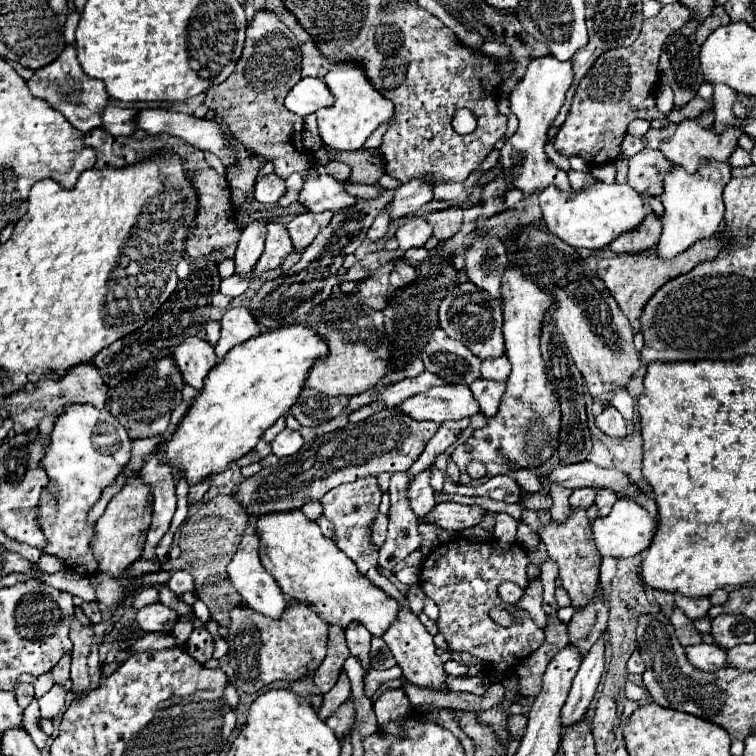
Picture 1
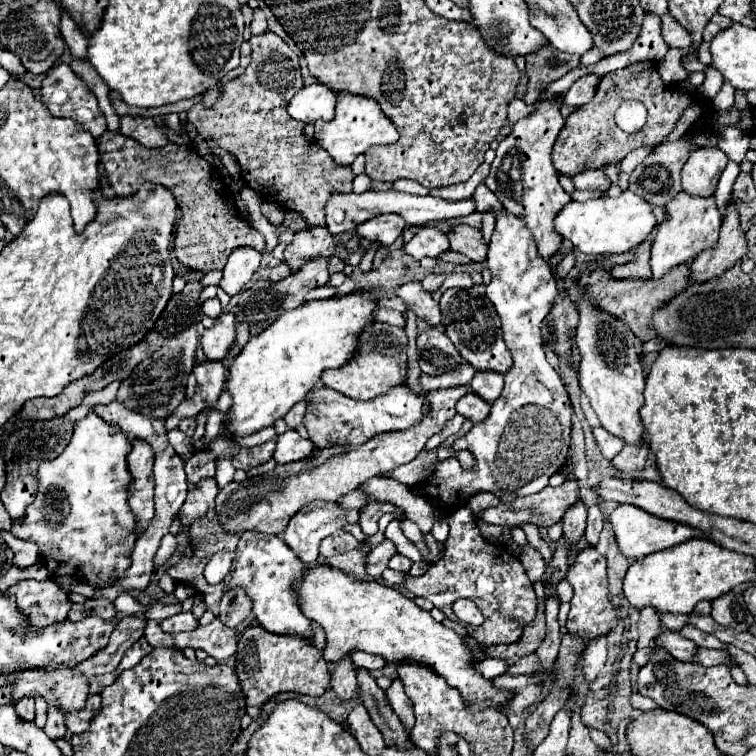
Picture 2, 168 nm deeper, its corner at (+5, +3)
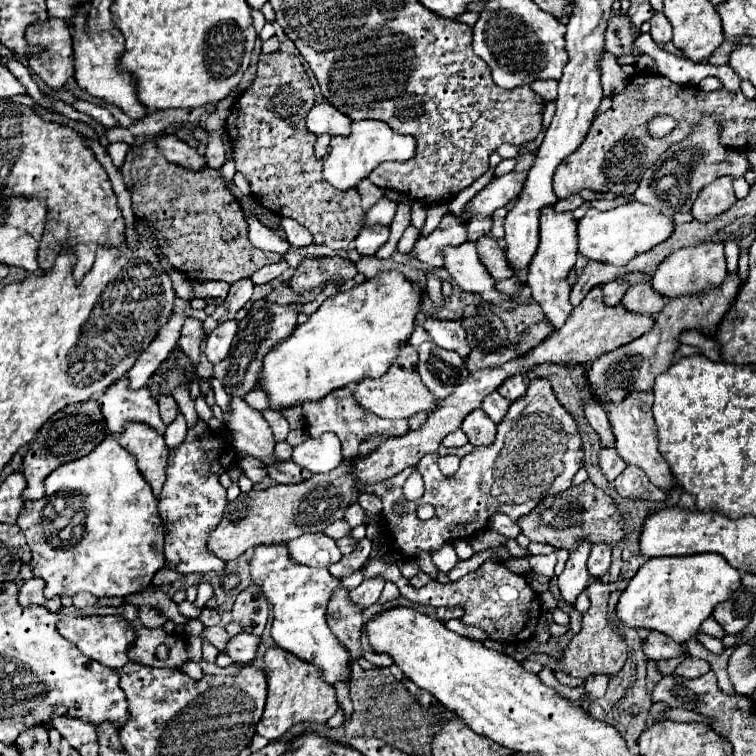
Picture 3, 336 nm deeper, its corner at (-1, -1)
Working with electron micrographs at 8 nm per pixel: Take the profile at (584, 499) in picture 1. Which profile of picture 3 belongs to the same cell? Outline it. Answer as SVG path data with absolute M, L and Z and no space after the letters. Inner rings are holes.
M580 542L576 550L570 552L570 558L566 562L564 572L558 576L558 588L560 588L560 596L566 604L574 606L576 598L580 596L580 592L586 588L590 576L586 570L586 560L590 554L590 542Z

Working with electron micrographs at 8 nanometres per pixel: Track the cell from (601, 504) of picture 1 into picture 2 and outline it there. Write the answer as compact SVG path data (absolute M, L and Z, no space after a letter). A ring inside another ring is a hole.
M592 504L588 508L588 524L586 524L586 542L596 546L598 544L598 536L602 532L602 526L604 526L604 516L602 516L602 510L598 504Z

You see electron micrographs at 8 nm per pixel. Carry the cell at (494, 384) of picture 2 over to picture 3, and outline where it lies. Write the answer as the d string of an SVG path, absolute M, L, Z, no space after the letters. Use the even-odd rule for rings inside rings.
M492 392L490 396L486 396L486 400L482 402L482 410L486 412L486 416L494 422L494 424L500 424L502 418L506 416L508 412L508 406L510 402L506 398L502 398L498 392Z

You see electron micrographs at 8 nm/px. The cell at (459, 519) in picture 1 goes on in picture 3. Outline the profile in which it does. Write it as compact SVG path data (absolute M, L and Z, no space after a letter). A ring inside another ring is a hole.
M586 480L580 486L572 486L564 490L558 496L546 496L540 500L540 504L524 518L518 520L522 534L528 536L534 542L544 542L554 548L564 548L570 552L578 540L590 540L590 544L618 544L624 538L624 522L622 522L622 510L616 506L616 502L602 492L602 488L594 486L590 480Z

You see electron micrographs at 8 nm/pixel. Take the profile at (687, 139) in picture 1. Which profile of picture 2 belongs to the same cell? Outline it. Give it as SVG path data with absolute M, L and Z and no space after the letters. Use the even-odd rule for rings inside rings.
M694 148L682 168L682 190L696 196L710 196L726 168L728 156L720 148Z

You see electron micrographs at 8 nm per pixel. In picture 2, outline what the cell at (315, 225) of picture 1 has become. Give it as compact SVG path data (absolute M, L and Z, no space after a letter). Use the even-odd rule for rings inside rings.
M316 226L296 232L294 240L284 250L284 262L292 270L298 270L306 260L316 256L340 256L346 262L348 250L334 246L328 226Z

